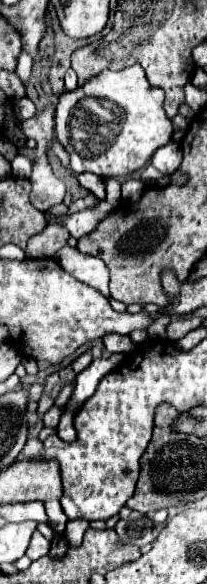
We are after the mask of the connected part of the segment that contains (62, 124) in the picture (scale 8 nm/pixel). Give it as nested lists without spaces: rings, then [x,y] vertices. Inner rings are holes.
[[[139,65],[125,67],[121,71],[103,71],[95,79],[89,79],[83,87],[67,91],[59,97],[55,113],[55,133],[59,143],[69,153],[69,167],[75,173],[95,173],[99,177],[123,177],[141,169],[155,149],[171,141],[173,123],[163,111],[163,91],[149,85],[145,71]]]

